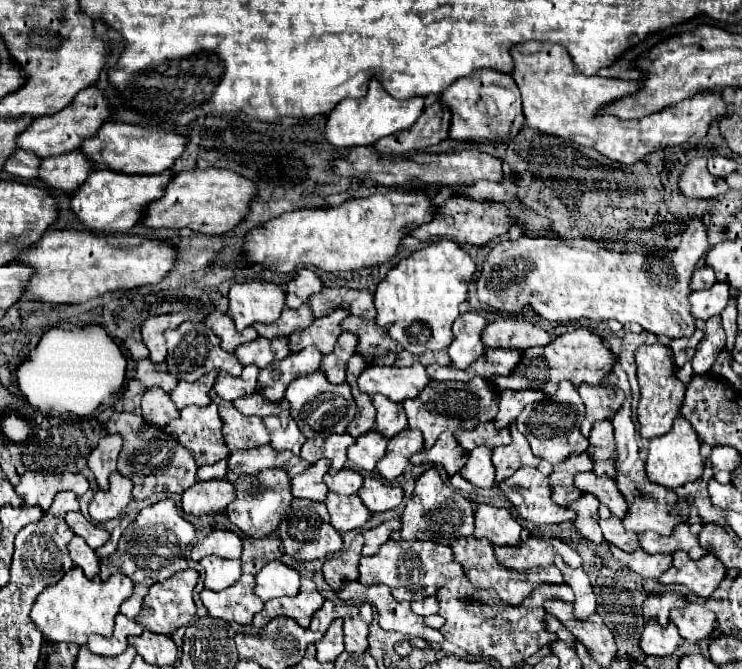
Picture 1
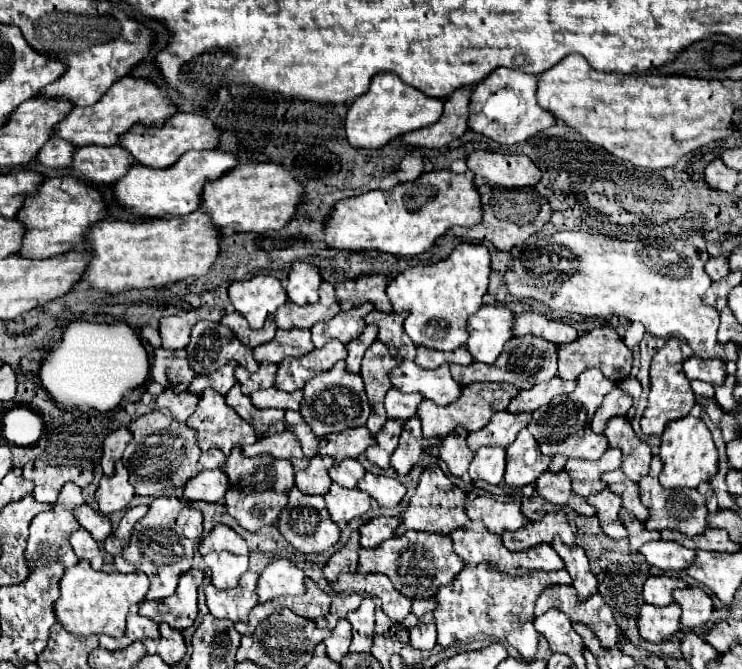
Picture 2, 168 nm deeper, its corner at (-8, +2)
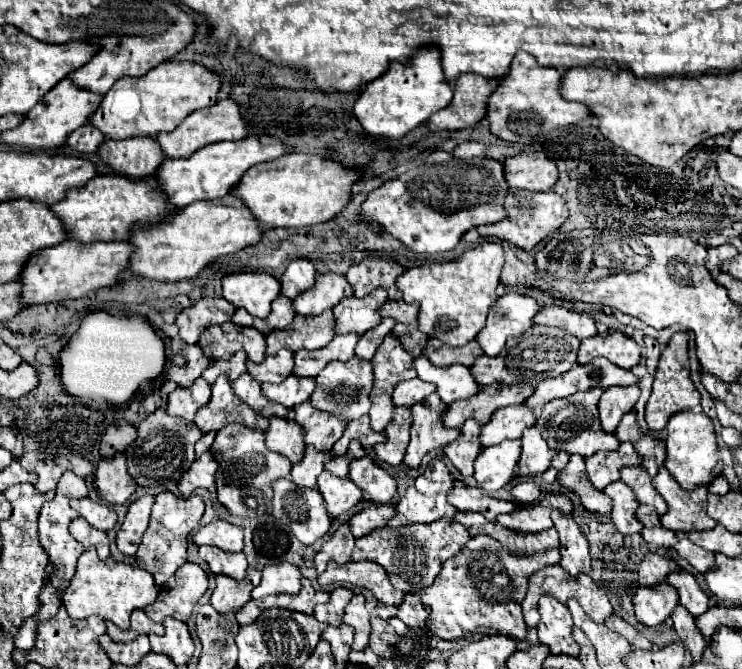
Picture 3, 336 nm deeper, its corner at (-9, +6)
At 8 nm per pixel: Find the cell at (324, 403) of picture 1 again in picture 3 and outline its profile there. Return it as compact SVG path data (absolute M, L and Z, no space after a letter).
M358 356L350 358L348 362L330 362L318 376L316 376L316 390L310 396L310 402L318 410L326 410L334 416L342 416L346 420L358 420L360 416L368 414L370 408L370 390L374 384L372 364L358 360Z

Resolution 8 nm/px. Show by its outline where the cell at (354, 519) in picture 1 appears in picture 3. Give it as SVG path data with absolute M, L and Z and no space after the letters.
M328 470L318 476L318 490L322 492L326 510L332 518L352 510L362 500L362 490L350 478L336 478Z

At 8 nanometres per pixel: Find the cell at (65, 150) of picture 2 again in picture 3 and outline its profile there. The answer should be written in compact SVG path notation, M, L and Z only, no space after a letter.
M86 124L86 126L80 126L78 130L74 130L70 136L68 136L68 146L72 150L78 150L78 152L84 152L84 154L92 154L100 148L100 144L104 142L106 138L102 136L102 132L98 132L98 128L94 128L92 124Z

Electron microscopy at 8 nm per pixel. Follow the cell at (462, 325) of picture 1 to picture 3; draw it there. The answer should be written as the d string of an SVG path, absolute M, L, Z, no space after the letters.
M504 294L498 298L488 314L486 328L478 334L476 342L488 356L496 356L510 336L518 336L532 326L540 304L522 294Z

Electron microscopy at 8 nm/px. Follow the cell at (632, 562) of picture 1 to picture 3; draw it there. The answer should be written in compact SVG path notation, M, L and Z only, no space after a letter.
M678 532L678 546L676 546L678 554L684 556L700 574L706 574L708 570L716 568L714 566L714 552L706 552L704 548L698 548L696 544L690 544L690 540L686 538L686 534Z

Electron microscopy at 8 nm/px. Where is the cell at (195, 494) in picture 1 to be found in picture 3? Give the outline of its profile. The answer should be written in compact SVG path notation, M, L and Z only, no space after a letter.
M210 452L196 456L190 470L186 470L178 480L178 490L182 492L182 496L190 496L198 488L214 488L216 470L218 470L218 462Z

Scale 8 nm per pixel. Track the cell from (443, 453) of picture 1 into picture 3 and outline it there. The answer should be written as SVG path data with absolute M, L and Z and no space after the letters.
M466 420L466 424L462 426L462 434L444 448L444 454L462 472L462 476L474 474L474 460L482 450L482 444L478 444L480 428L482 424L478 424L476 420Z

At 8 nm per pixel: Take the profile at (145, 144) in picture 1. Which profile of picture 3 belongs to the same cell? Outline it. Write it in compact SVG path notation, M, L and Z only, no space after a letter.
M226 98L210 108L200 108L192 112L190 116L184 118L184 122L174 132L162 132L156 136L156 140L168 158L186 158L186 156L192 156L198 148L204 148L208 144L224 142L224 140L240 140L240 138L246 138L246 134L248 130L242 120L240 106L236 104L236 100Z

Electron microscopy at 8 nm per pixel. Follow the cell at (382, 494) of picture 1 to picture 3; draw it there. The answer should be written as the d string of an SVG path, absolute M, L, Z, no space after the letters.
M370 456L358 458L350 462L350 480L376 504L390 504L392 496L396 494L396 480L382 470Z

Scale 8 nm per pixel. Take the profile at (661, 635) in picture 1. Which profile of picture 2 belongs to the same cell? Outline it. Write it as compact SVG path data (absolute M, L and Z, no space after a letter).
M675 602L665 608L657 608L649 604L641 606L637 620L641 638L651 644L667 642L675 632L679 632L679 624L681 624L679 616L681 616L681 608Z

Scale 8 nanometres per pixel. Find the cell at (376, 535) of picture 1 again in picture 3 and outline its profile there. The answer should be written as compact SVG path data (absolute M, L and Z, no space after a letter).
M370 506L354 514L348 524L352 528L352 534L356 538L362 538L364 534L386 526L386 522L394 516L394 506Z

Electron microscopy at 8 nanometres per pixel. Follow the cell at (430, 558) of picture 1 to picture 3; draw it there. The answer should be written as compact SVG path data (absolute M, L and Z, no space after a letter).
M436 520L430 524L410 524L400 528L384 526L356 540L352 560L378 562L380 566L384 566L394 588L402 592L420 592L424 586L430 586L434 582L442 568L442 562L456 556L468 540L470 534L456 520Z

